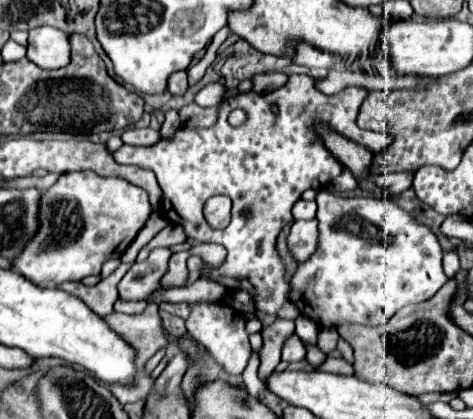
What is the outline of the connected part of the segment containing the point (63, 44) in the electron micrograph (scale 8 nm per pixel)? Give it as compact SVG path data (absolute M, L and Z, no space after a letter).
M41 26L29 30L27 58L45 70L55 70L69 64L69 38L61 30Z

